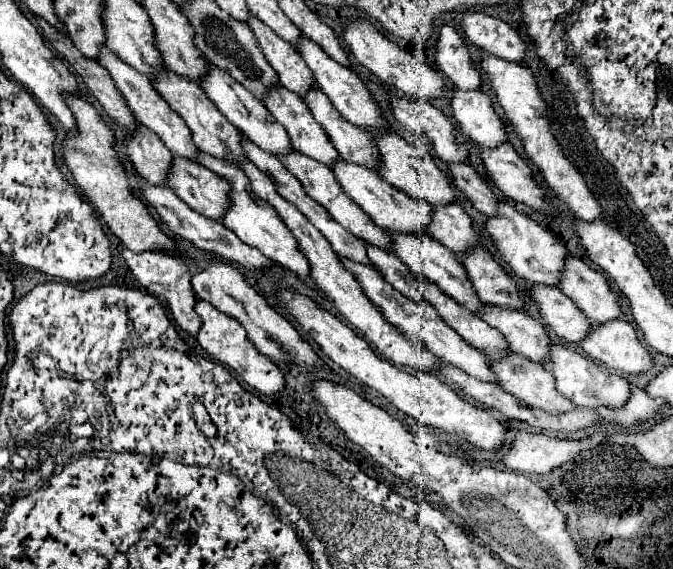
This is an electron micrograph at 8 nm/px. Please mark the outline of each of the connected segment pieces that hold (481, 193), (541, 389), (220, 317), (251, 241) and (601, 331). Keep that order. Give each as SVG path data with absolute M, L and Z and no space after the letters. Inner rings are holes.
M446 163L452 179L452 185L470 201L474 209L484 215L496 213L496 195L488 183L466 163Z
M508 353L506 357L488 361L488 363L490 363L490 369L494 371L494 375L498 377L498 383L502 385L502 389L506 389L506 393L512 393L514 397L518 397L522 403L542 409L546 413L566 413L566 411L574 409L574 403L556 391L554 375L548 369L544 369L544 365L534 363L518 353Z
M198 299L194 305L196 313L202 317L202 327L196 335L196 341L220 363L232 367L250 387L258 389L262 395L274 395L280 393L284 387L284 379L282 379L282 371L274 365L274 361L270 361L266 355L262 355L256 345L248 339L246 329L230 315L220 313L214 305L210 305L204 299Z
M198 151L198 155L194 157L194 161L198 161L200 165L204 165L206 169L214 171L216 175L220 175L220 177L230 185L230 191L228 191L230 207L228 207L228 211L222 215L222 225L228 227L230 231L234 231L246 245L256 247L256 249L258 249L260 253L264 253L268 259L272 259L272 261L276 261L276 263L288 267L288 269L294 271L294 273L298 273L298 277L300 277L302 281L306 281L312 289L316 289L314 283L310 281L308 261L306 261L304 255L300 253L294 235L284 227L284 223L282 223L282 219L278 217L278 213L274 213L274 209L272 209L266 201L262 201L260 197L256 199L256 195L254 195L252 189L250 189L248 177L246 177L238 167L230 165L228 161L218 159L218 157L210 157L210 153L204 153L204 151Z
M622 319L590 325L590 333L578 347L592 359L622 373L642 373L652 367L652 359L642 347L636 329Z

